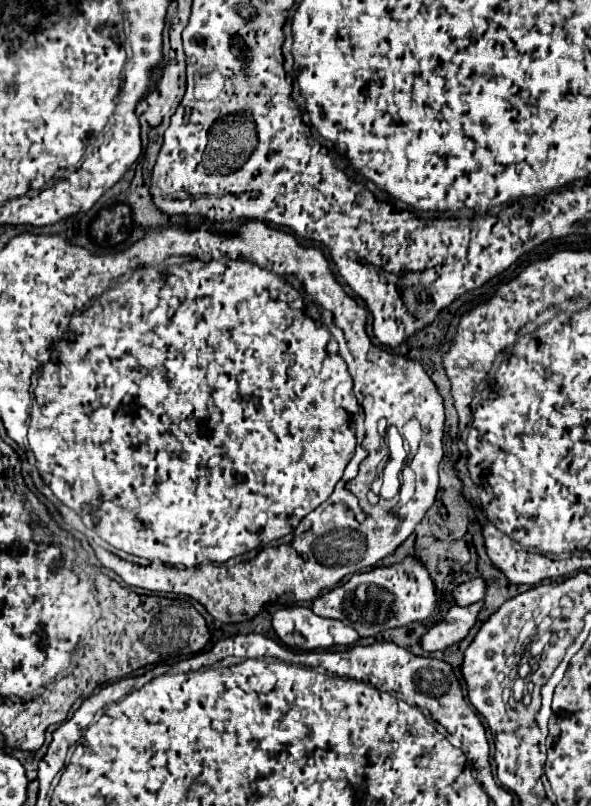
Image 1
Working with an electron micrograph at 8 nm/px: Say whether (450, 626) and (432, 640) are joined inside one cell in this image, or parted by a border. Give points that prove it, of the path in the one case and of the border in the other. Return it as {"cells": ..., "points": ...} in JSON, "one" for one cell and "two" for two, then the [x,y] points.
{"cells":"one","points":[[440,642]]}

